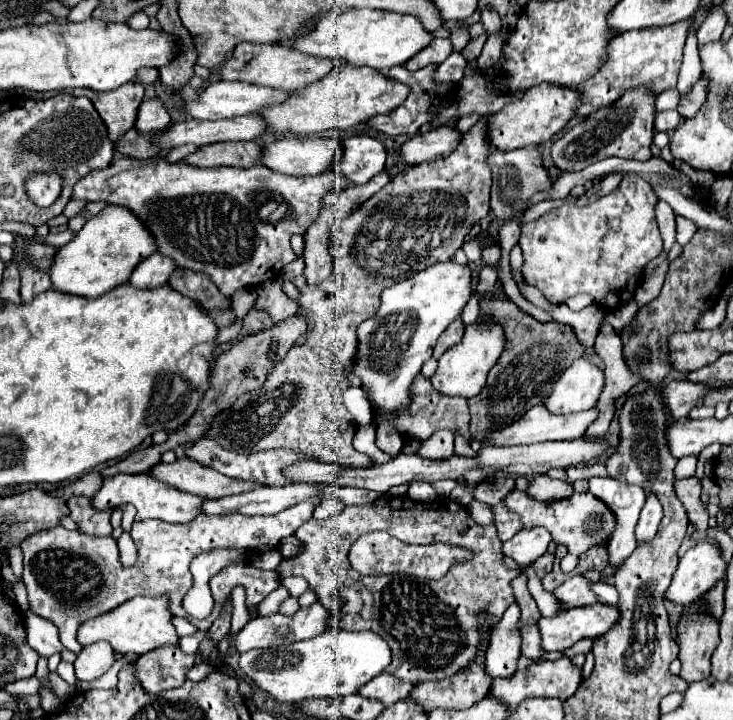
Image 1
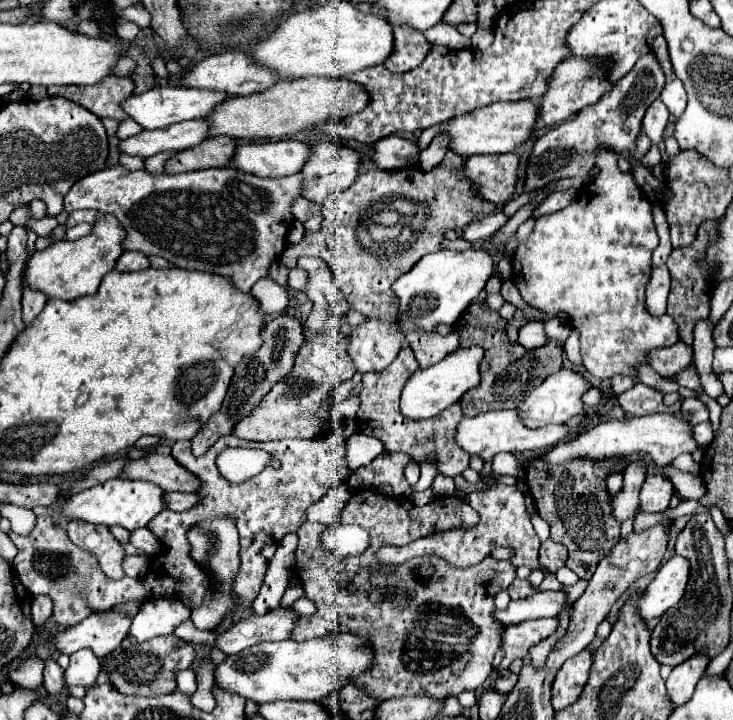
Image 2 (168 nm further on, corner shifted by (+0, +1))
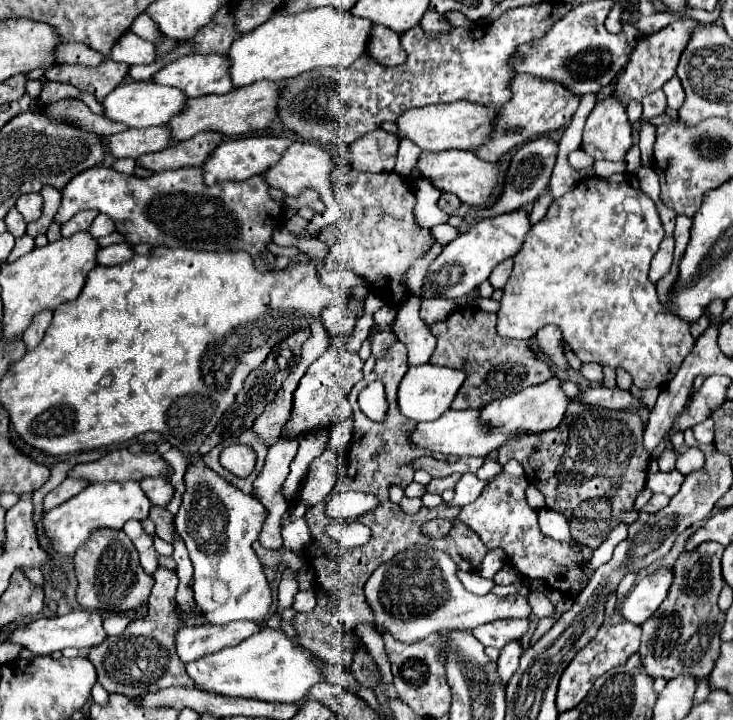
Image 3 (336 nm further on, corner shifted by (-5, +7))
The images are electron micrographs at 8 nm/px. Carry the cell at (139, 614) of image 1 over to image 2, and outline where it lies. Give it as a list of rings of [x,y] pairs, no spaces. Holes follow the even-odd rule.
[[[96,613],[70,629],[56,631],[50,637],[50,643],[64,655],[90,649],[98,659],[104,659],[128,637],[130,623],[132,619],[120,613]]]

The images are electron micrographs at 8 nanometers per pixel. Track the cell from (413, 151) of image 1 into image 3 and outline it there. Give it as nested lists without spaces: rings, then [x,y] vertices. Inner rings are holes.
[[[383,129],[371,131],[371,135],[365,135],[349,145],[349,163],[353,169],[369,173],[393,171],[399,141],[401,139],[397,133]]]

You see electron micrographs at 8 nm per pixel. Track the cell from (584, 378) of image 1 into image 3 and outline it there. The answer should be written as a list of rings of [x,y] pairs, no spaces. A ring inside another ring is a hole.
[[[551,377],[549,381],[535,387],[527,387],[515,395],[509,395],[507,399],[495,399],[495,403],[489,403],[481,409],[481,419],[503,433],[511,433],[517,429],[529,429],[533,433],[555,429],[563,421],[563,415],[569,405],[569,397],[565,395],[561,385],[563,383],[557,377]]]

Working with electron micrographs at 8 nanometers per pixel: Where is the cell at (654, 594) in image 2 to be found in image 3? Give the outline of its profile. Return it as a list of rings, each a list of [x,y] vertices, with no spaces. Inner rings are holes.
[[[661,565],[647,577],[639,579],[637,585],[623,599],[621,615],[635,625],[645,623],[667,597],[669,589],[673,585],[673,577],[675,577],[673,567]]]

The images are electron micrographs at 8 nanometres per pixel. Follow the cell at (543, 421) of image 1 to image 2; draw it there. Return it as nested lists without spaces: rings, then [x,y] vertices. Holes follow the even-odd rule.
[[[514,409],[506,411],[490,411],[480,413],[476,417],[462,417],[458,423],[458,433],[454,435],[454,441],[460,449],[464,449],[468,455],[478,455],[484,461],[490,461],[496,453],[524,453],[524,451],[542,451],[552,449],[556,443],[570,437],[570,429],[566,425],[546,425],[540,429],[528,429],[522,425],[518,413]]]

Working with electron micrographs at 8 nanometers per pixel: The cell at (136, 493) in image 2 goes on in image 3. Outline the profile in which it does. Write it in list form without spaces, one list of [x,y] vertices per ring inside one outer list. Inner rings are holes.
[[[137,481],[93,483],[87,489],[83,489],[79,495],[75,495],[69,501],[51,509],[43,519],[43,527],[45,527],[45,533],[51,539],[53,547],[61,555],[73,555],[77,551],[77,547],[81,547],[87,541],[87,537],[93,529],[99,529],[99,527],[121,529],[125,525],[125,521],[129,521],[129,519],[137,519],[137,521],[147,519],[149,509],[151,509],[151,501],[147,499],[147,495],[143,493],[143,489]]]

